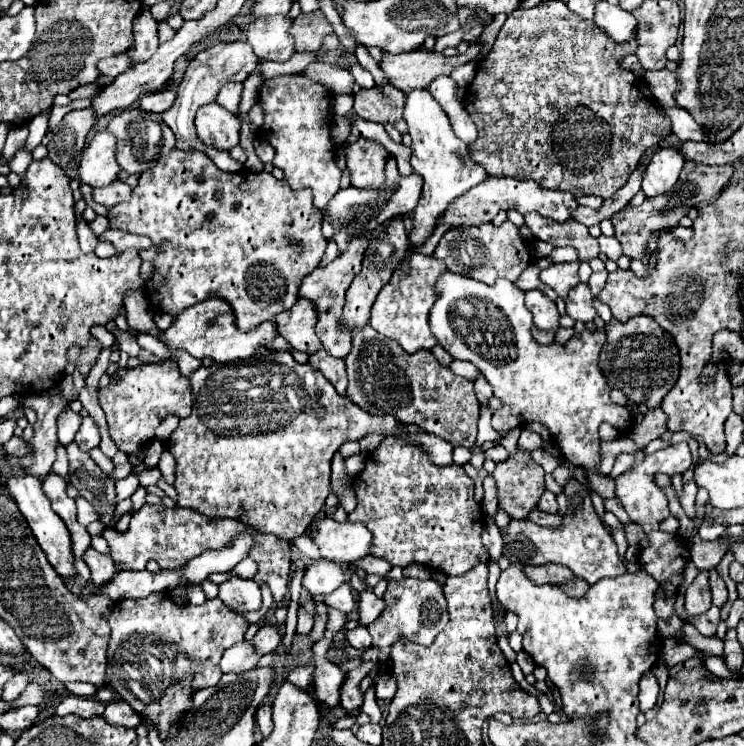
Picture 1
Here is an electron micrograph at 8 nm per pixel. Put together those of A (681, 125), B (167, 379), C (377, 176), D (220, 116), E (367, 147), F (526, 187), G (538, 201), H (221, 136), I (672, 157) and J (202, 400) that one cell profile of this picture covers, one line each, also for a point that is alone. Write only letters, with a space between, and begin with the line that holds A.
A
B
C E
D H
F G
I
J

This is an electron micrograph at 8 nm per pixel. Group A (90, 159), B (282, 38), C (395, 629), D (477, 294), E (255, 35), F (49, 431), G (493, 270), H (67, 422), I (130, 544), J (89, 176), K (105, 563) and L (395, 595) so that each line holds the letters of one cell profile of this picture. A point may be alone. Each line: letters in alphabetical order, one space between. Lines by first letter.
A J
B E
C L
D
F
G
H
I
K

